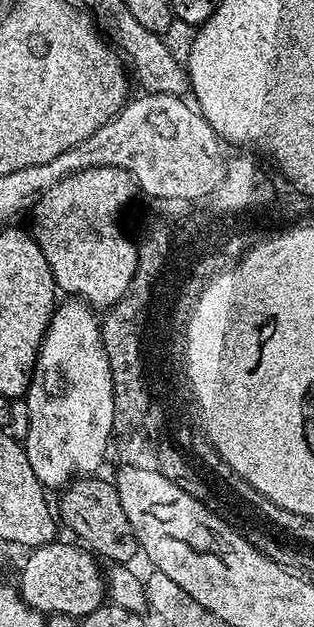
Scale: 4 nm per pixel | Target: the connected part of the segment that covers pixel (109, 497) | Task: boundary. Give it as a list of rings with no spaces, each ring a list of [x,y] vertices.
[[[101,476],[78,478],[64,487],[60,494],[59,518],[73,529],[74,539],[84,543],[94,555],[110,558],[110,563],[129,564],[134,561],[132,558],[139,554],[137,537],[127,520],[127,512],[123,512],[123,504],[119,504],[117,488],[112,481],[104,482]]]

